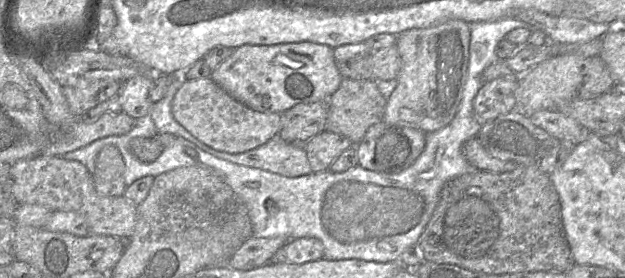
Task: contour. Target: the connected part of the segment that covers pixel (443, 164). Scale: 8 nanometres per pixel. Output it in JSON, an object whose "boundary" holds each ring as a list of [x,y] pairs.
{"boundary":[[[511,16],[494,21],[473,22],[469,26],[467,78],[456,115],[445,127],[427,133],[425,148],[420,156],[411,166],[396,174],[367,170],[357,164],[340,173],[312,171],[299,177],[285,177],[219,159],[182,137],[176,137],[172,144],[164,146],[155,160],[142,162],[130,152],[129,143],[134,138],[153,137],[158,133],[150,114],[135,120],[128,133],[100,138],[65,154],[64,158],[82,163],[92,174],[100,150],[104,146],[114,146],[125,165],[126,187],[144,176],[155,177],[180,167],[209,167],[225,179],[245,204],[252,224],[252,236],[281,236],[287,241],[314,237],[322,242],[323,258],[327,260],[398,262],[405,249],[418,243],[438,204],[445,183],[458,176],[479,171],[467,161],[462,148],[465,142],[476,137],[481,127],[474,116],[473,100],[483,84],[482,73],[498,60],[496,46],[505,39],[508,32],[516,28],[528,28],[526,22]]]}

